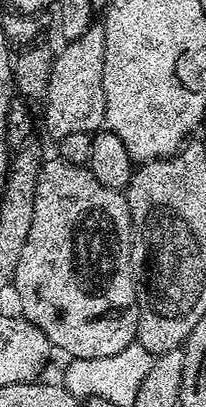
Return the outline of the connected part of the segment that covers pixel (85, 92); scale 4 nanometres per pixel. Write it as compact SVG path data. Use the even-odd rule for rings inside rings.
M93 21L79 38L68 40L51 65L49 85L43 98L43 123L52 140L71 133L94 133L106 122L104 93L105 31L101 21Z

